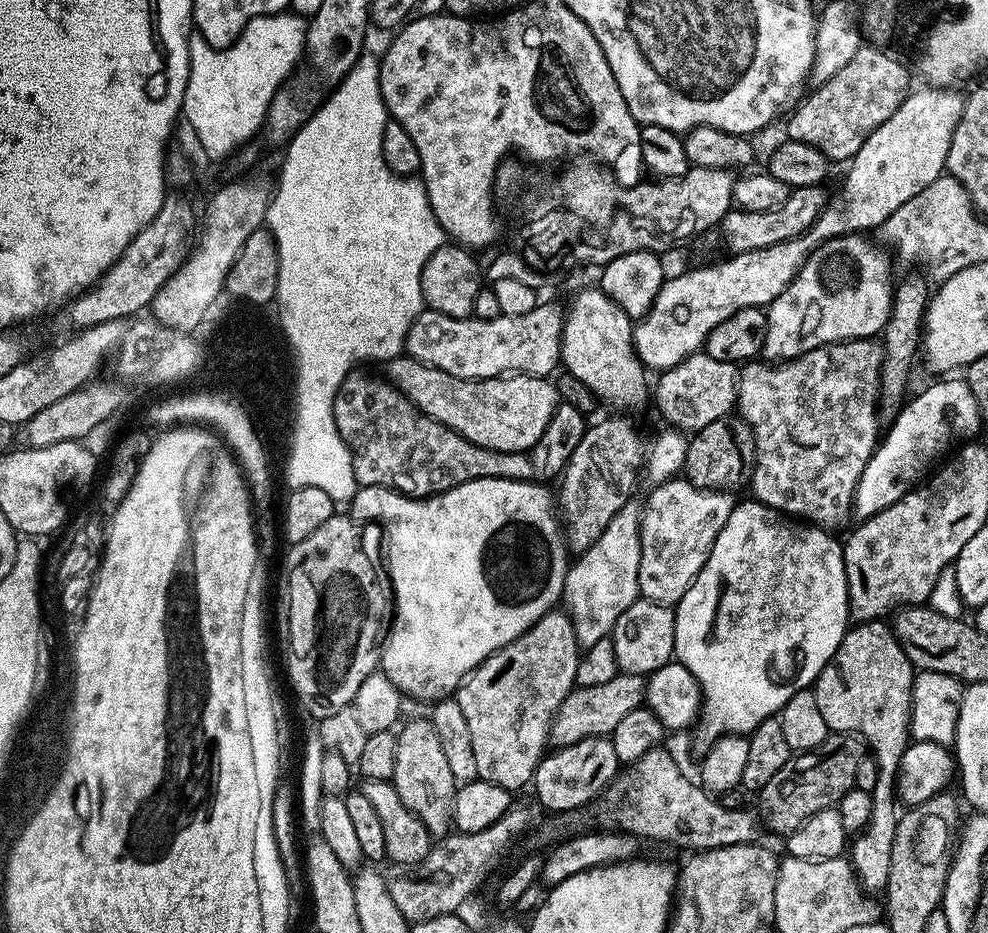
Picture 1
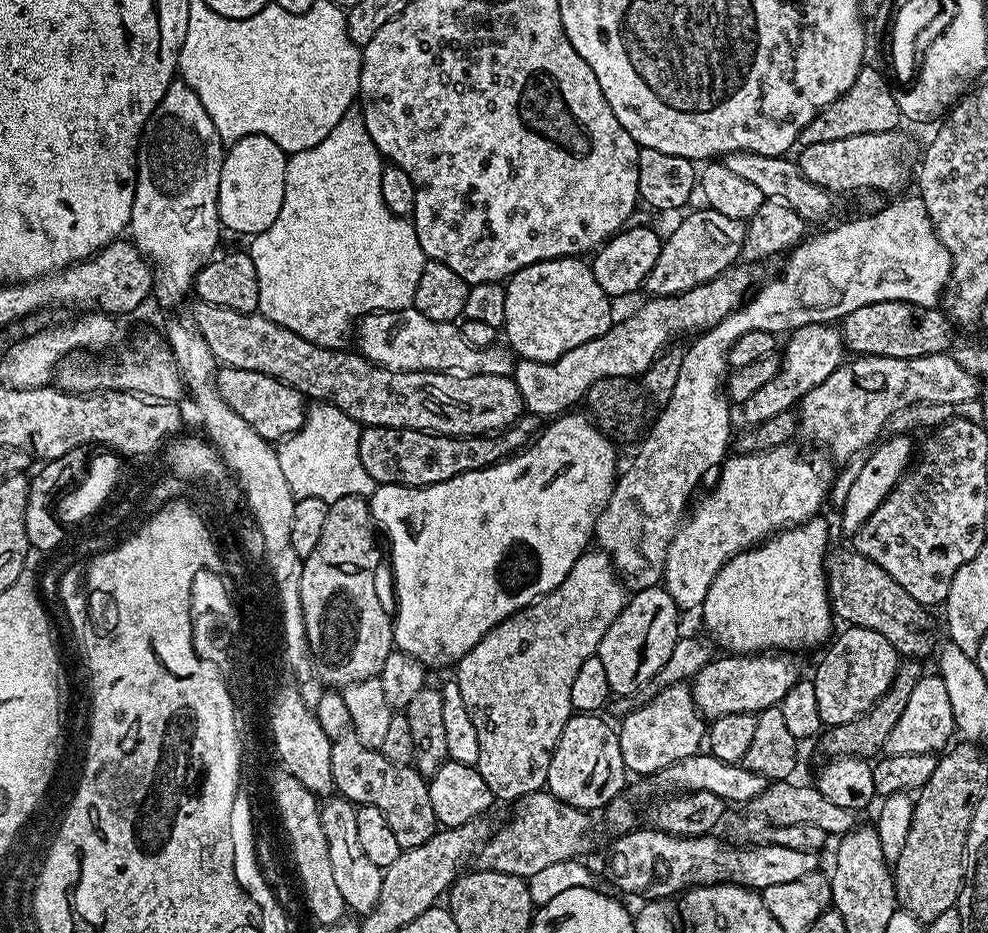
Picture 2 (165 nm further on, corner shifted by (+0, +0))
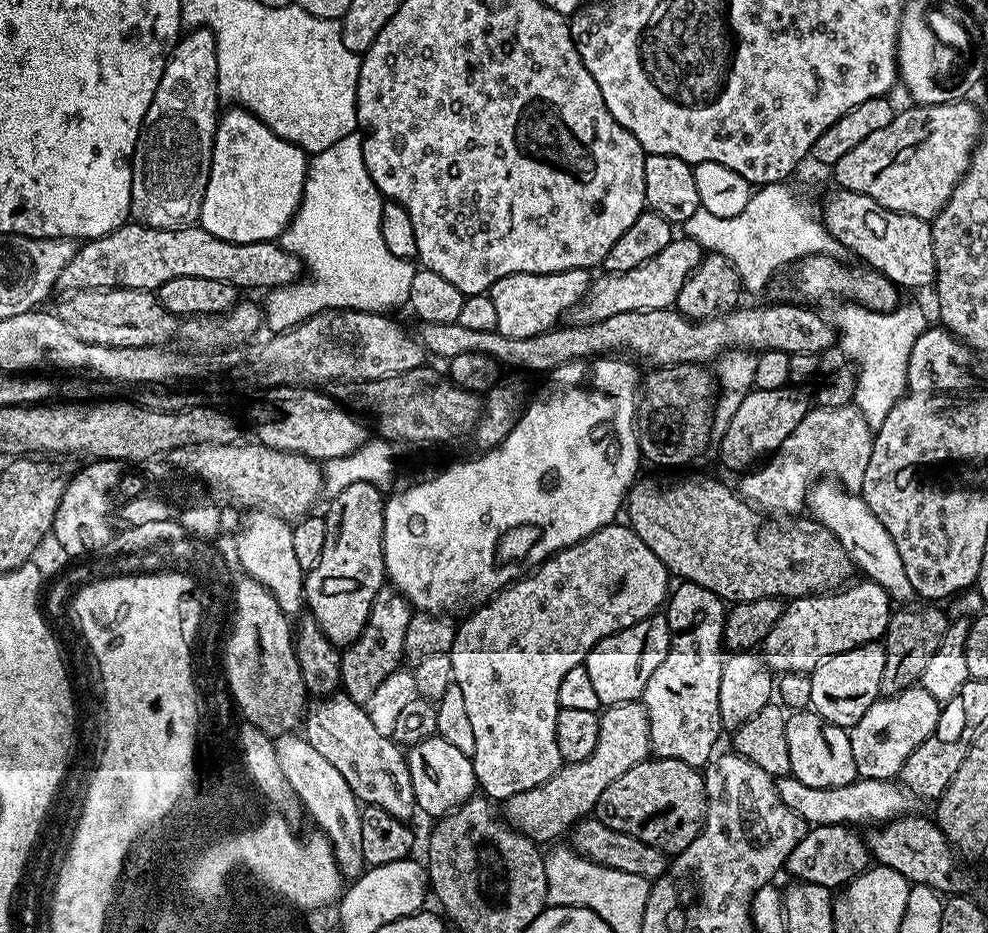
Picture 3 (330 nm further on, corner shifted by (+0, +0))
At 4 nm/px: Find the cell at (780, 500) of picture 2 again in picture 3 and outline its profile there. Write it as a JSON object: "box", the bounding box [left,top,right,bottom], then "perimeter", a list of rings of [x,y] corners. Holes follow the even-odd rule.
{"box":[747,406,874,514],"perimeter":[[[855,406],[813,407],[802,422],[790,430],[790,438],[786,438],[786,442],[782,442],[782,446],[778,446],[778,450],[759,467],[747,473],[747,495],[764,496],[766,503],[784,511],[781,513],[800,514],[806,508],[808,489],[818,477],[831,478],[843,484],[846,491],[859,494],[866,478],[866,466],[870,466],[873,435],[874,430]]]}

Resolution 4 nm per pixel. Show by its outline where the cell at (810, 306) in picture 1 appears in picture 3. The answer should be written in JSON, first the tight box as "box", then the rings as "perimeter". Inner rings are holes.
{"box":[719,386,810,470],"perimeter":[[[785,386],[778,390],[749,392],[746,398],[742,398],[742,406],[734,410],[730,426],[719,433],[721,462],[728,468],[748,470],[776,452],[778,446],[782,446],[782,442],[790,438],[790,430],[794,430],[794,426],[798,426],[798,422],[802,422],[802,418],[810,410],[810,396],[804,391],[800,386]]]}

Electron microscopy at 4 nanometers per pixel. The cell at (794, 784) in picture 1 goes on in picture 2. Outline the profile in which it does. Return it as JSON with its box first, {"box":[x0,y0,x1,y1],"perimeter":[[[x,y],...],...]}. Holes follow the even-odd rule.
{"box":[819,659,926,758],"perimeter":[[[905,659],[897,667],[896,676],[893,678],[891,686],[886,690],[886,694],[882,694],[882,698],[869,712],[864,712],[858,718],[854,718],[845,724],[831,725],[819,741],[819,743],[821,742],[821,750],[826,754],[825,757],[859,756],[861,758],[872,758],[883,753],[884,743],[890,738],[890,730],[894,730],[898,718],[906,710],[906,702],[910,702],[910,694],[914,694],[914,686],[918,686],[921,676],[925,675],[926,668],[923,668],[920,664],[923,663],[919,659]]]}

